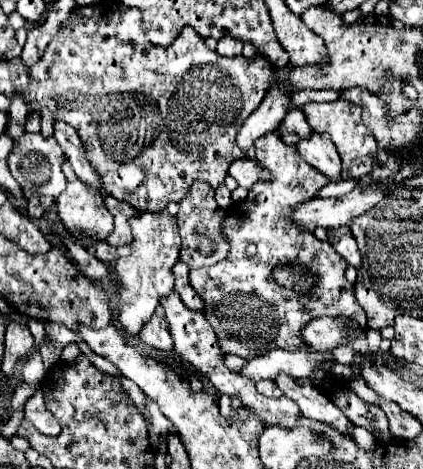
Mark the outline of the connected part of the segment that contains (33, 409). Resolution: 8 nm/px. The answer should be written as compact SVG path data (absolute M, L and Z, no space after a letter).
M37 388L35 394L25 402L25 420L29 420L41 434L57 436L61 432L58 420L45 408L41 388Z

